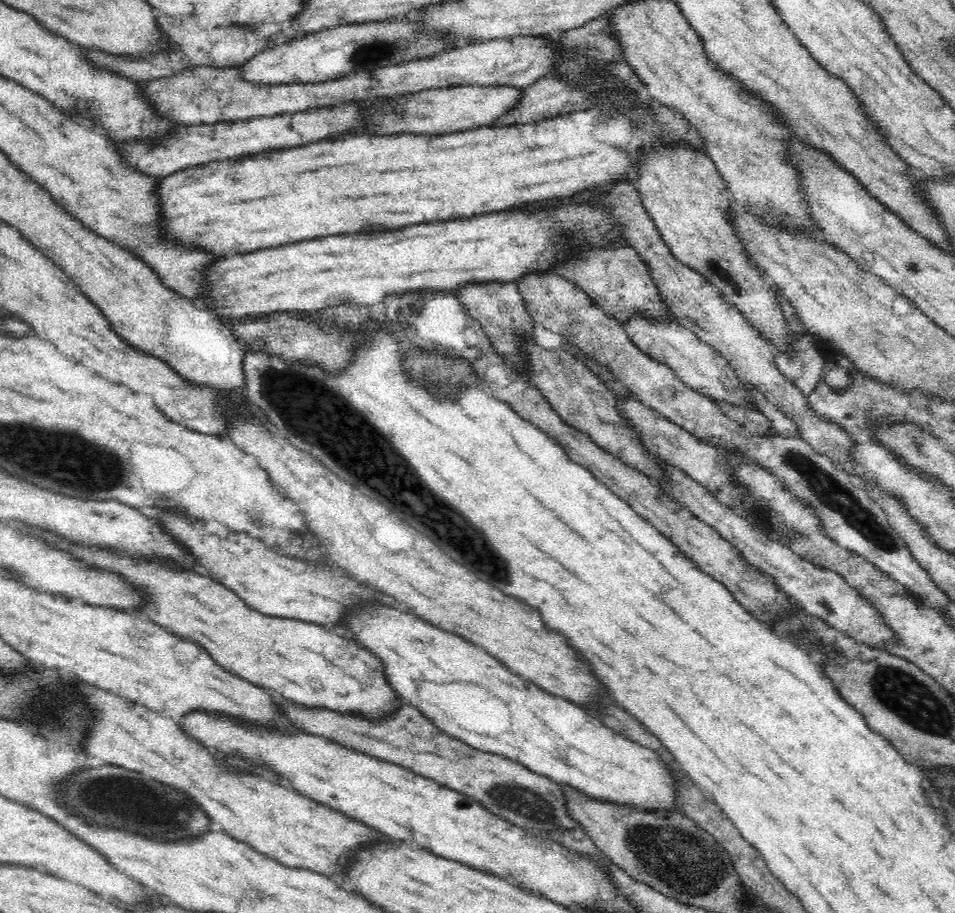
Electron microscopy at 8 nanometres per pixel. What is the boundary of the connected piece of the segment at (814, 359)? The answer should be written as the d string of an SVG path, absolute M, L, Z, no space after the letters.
M808 333L802 334L798 342L794 344L796 358L788 358L781 352L776 351L776 365L788 378L795 382L808 396L816 390L826 364L826 353L822 347L818 347L818 340Z

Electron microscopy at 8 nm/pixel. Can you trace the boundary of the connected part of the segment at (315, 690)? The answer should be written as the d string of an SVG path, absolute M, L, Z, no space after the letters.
M7 522L24 533L44 538L65 552L84 560L90 566L102 566L128 576L132 582L146 586L154 598L140 614L145 619L169 628L170 632L202 645L227 671L256 686L272 688L306 708L354 714L380 722L394 716L405 704L388 681L386 663L368 647L354 639L333 634L322 625L272 617L254 610L226 585L207 574L182 572L175 566L118 558L110 552L80 548L53 533L32 529L20 523Z

